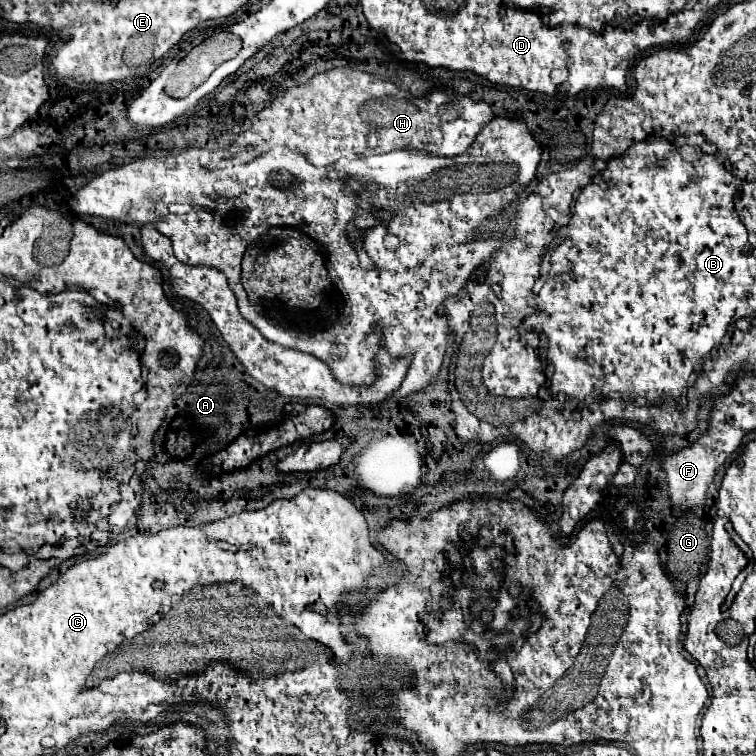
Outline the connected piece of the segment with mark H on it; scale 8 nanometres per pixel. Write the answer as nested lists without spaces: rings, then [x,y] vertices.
[[[333,68],[333,70],[327,70],[327,72],[321,72],[321,74],[315,74],[313,76],[313,80],[311,82],[307,82],[307,84],[301,84],[301,86],[295,86],[295,88],[289,88],[289,90],[285,90],[281,96],[277,96],[269,106],[267,106],[267,110],[263,110],[263,112],[257,112],[255,116],[253,116],[253,120],[251,120],[251,128],[247,130],[247,132],[241,132],[239,136],[237,136],[237,140],[231,144],[230,148],[221,148],[218,150],[229,150],[231,152],[231,156],[227,156],[227,158],[217,158],[217,160],[209,160],[203,168],[205,170],[225,170],[225,174],[229,172],[229,174],[243,174],[243,176],[239,176],[237,180],[245,180],[245,168],[247,168],[247,164],[251,164],[257,156],[261,156],[261,154],[270,151],[271,146],[287,146],[287,148],[293,148],[293,150],[299,150],[299,152],[303,152],[305,156],[307,156],[307,160],[313,164],[313,166],[329,166],[329,164],[333,164],[333,162],[337,162],[339,158],[343,158],[343,156],[349,156],[349,154],[355,154],[355,156],[367,156],[367,154],[385,154],[385,152],[393,152],[393,150],[417,150],[417,152],[425,152],[425,154],[431,154],[431,156],[457,156],[457,154],[463,154],[471,144],[473,144],[473,140],[475,140],[475,136],[491,122],[495,118],[495,114],[493,114],[493,110],[489,108],[489,104],[485,104],[485,102],[473,102],[469,96],[459,96],[459,94],[453,94],[453,92],[441,92],[439,96],[435,96],[435,94],[429,94],[429,96],[425,96],[425,98],[417,98],[417,96],[413,96],[413,94],[409,94],[409,92],[405,92],[405,90],[399,90],[395,84],[391,84],[391,82],[385,82],[385,80],[381,80],[381,78],[377,78],[377,76],[373,76],[373,74],[369,74],[369,72],[361,72],[361,70],[353,70],[353,68]]]

